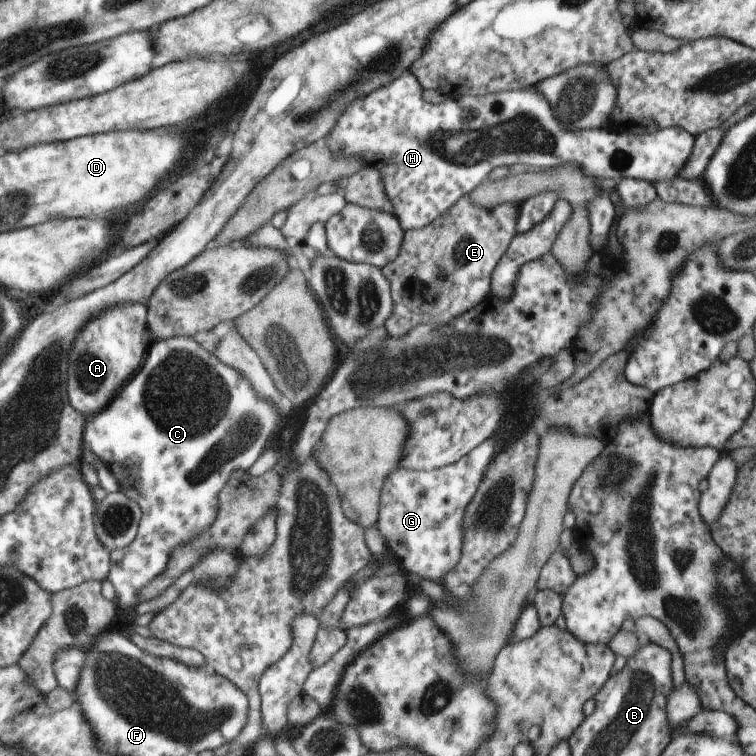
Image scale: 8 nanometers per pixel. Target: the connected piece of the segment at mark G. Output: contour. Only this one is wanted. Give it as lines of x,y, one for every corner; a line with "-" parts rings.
493,437
481,442
472,452
465,454
456,462
434,470
409,470
399,466
388,475
380,496
380,514
377,530
385,538
387,551
391,553
406,573
419,576
421,579
442,583
445,574
459,564
463,553
464,514
483,483
488,466
495,459
497,446

